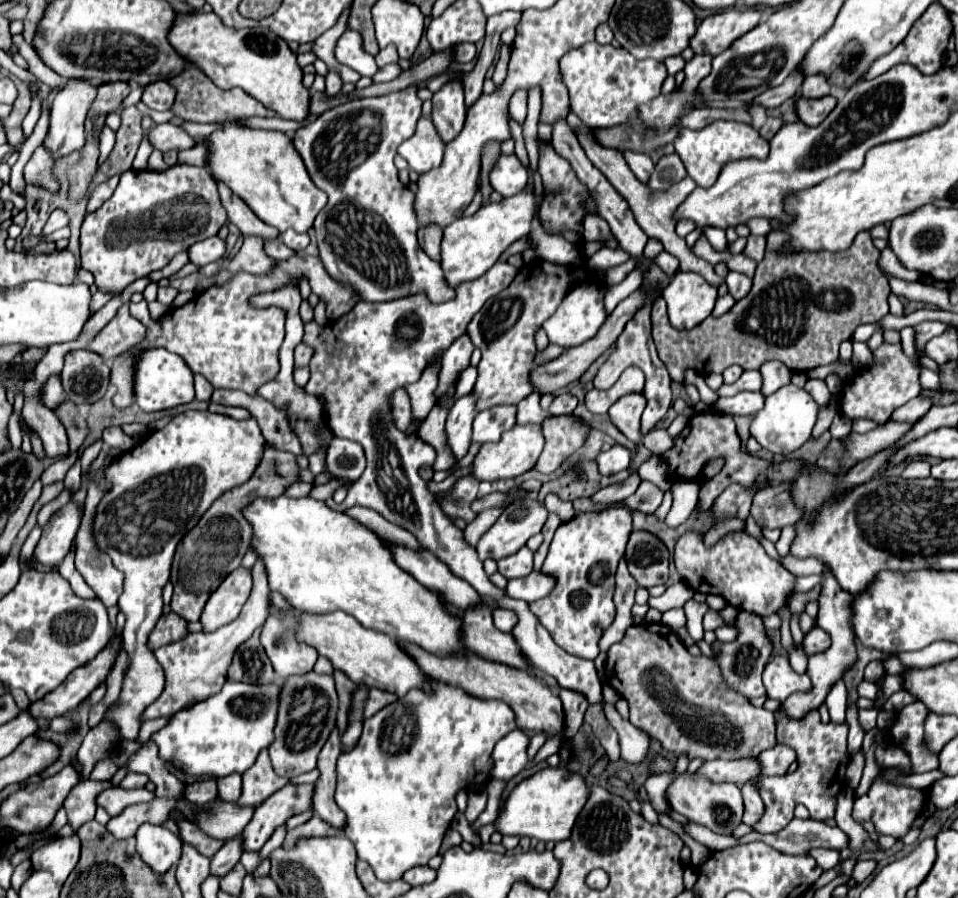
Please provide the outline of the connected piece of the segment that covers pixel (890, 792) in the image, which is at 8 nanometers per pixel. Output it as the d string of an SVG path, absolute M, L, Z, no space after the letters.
M877 775L871 789L865 795L861 795L859 799L855 799L851 817L857 823L871 821L875 825L875 833L879 833L879 835L891 835L895 839L901 839L901 837L905 837L909 833L913 821L919 817L925 803L927 803L927 791L925 789L899 787L899 785L883 781L881 775Z

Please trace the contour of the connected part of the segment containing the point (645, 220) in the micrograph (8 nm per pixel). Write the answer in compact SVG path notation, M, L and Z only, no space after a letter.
M569 113L569 117L567 117L567 123L571 125L571 127L577 127L577 137L579 137L579 143L581 143L581 147L585 149L585 153L587 153L587 157L595 163L595 167L599 169L599 171L603 171L605 173L605 177L609 179L609 183L627 199L627 203L629 203L629 207L631 207L631 211L633 211L633 215L635 215L635 219L637 219L637 223L641 225L641 229L649 235L649 237L655 237L655 239L659 239L661 243L663 243L663 247L665 247L665 251L669 251L671 255L675 255L679 261L681 261L681 269L683 271L693 271L693 273L699 273L701 277L705 277L711 285L715 285L715 287L719 287L725 279L723 277L719 277L715 271L713 271L713 265L711 263L707 263L705 259L699 259L699 257L695 257L693 253L691 253L691 249L685 245L685 239L681 239L677 233L675 233L675 219L673 219L673 211L677 209L677 205L679 203L683 203L685 201L685 197L697 187L695 183L693 183L693 179L689 179L689 177L685 177L681 183L677 183L677 185L673 185L671 187L671 191L665 191L665 193L657 193L657 191L649 191L639 179L635 179L635 175L633 175L633 171L627 167L627 163L625 163L625 159L623 159L623 155L621 155L621 151L617 151L617 149L605 149L605 147L601 147L601 145L597 145L595 143L595 139L593 139L593 135L589 135L589 127L585 125L585 123L579 123L577 121L577 117L573 115L573 113Z

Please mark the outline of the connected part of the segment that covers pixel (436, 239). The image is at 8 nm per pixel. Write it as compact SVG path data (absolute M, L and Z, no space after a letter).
M427 225L427 227L419 227L419 243L425 249L425 253L439 261L439 243L441 243L441 227L439 225Z

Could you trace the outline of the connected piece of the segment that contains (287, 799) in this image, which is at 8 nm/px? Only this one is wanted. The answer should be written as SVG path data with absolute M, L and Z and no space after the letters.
M287 783L275 791L265 803L261 803L245 827L245 851L259 851L263 843L273 835L275 827L283 825L295 813L305 813L313 809L313 783L293 785Z

